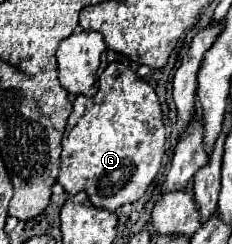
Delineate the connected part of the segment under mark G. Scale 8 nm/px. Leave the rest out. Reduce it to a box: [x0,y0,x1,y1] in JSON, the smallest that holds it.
[58,62,166,212]

